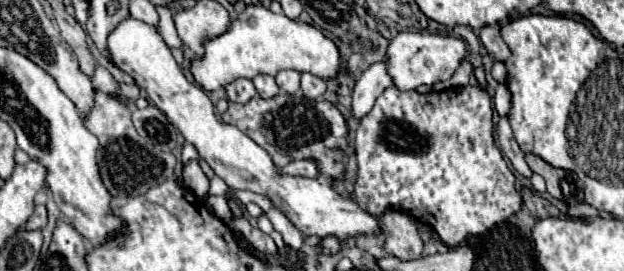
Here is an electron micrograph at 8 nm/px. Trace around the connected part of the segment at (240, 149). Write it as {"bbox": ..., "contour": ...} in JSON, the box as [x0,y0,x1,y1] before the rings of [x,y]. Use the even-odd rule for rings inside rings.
{"bbox":[108,17,380,241],"contour":[[[128,17],[114,29],[114,33],[110,33],[108,49],[114,57],[114,63],[124,73],[128,73],[140,89],[144,89],[146,97],[162,113],[166,113],[170,123],[184,135],[188,143],[198,149],[200,157],[204,157],[214,173],[220,175],[232,189],[252,189],[258,193],[266,193],[272,199],[274,207],[278,207],[300,229],[304,237],[334,235],[336,239],[346,241],[358,235],[380,233],[378,217],[364,211],[352,197],[336,193],[326,181],[320,183],[318,179],[278,175],[276,165],[262,147],[258,147],[234,125],[220,123],[214,117],[212,101],[200,87],[188,83],[156,27]]]}

